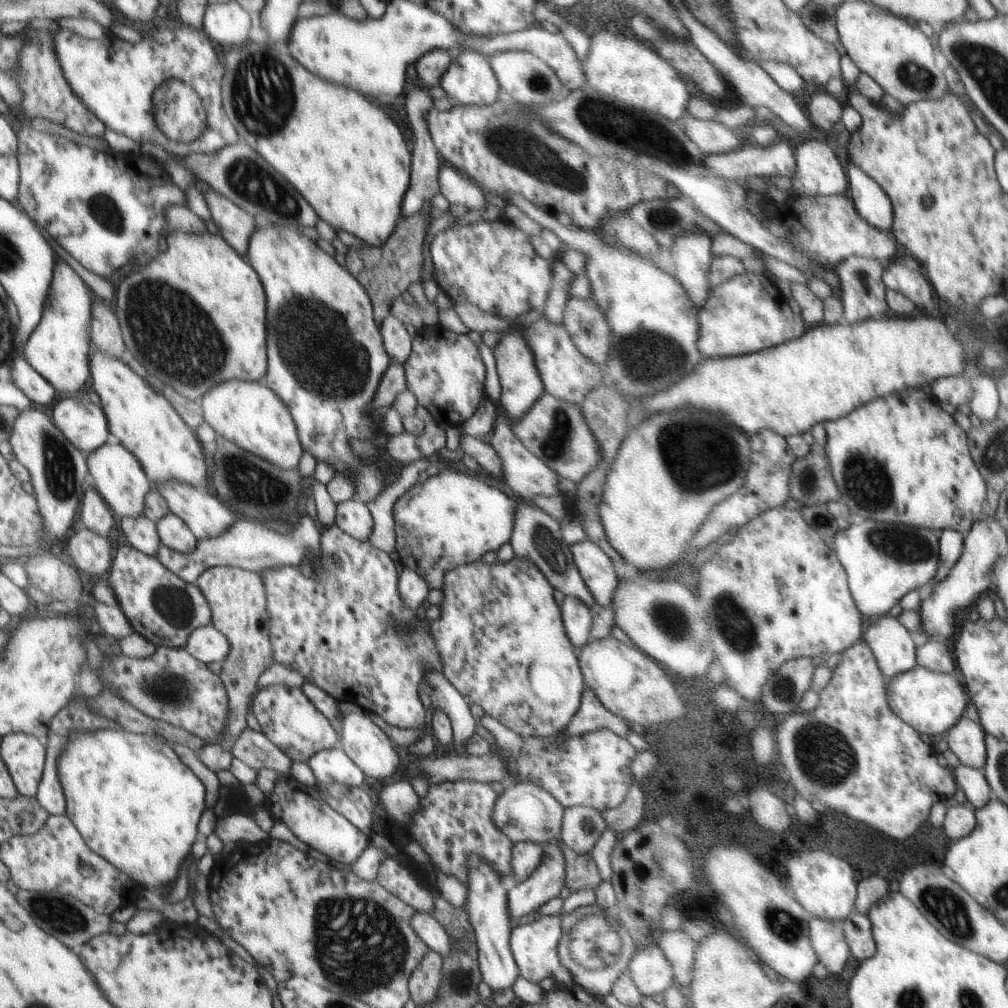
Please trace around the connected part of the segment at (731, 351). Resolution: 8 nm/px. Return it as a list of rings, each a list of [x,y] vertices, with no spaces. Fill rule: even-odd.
[[[745,272],[732,276],[717,287],[709,288],[706,301],[698,313],[699,344],[703,358],[734,357],[799,338],[807,326],[800,315],[789,310],[787,302],[771,288],[764,274]]]

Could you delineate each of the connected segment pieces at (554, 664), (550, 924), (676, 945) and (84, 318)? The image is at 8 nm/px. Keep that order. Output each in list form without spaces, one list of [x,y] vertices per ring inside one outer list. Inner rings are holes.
[[[512,557],[506,562],[491,564],[466,564],[452,568],[443,574],[441,601],[438,604],[439,618],[428,622],[428,632],[432,636],[433,644],[436,645],[437,654],[440,656],[441,672],[445,672],[447,680],[453,680],[461,692],[466,692],[467,701],[480,705],[485,714],[505,724],[512,731],[521,736],[563,736],[565,727],[571,722],[571,718],[579,710],[580,700],[583,698],[584,686],[583,674],[580,672],[579,660],[575,660],[573,645],[569,642],[568,635],[564,631],[563,616],[559,616],[559,608],[553,600],[553,590],[544,573],[540,571],[528,558]]]
[[[541,915],[537,920],[527,925],[514,925],[511,936],[511,947],[513,956],[516,959],[517,968],[520,968],[521,976],[529,982],[537,984],[539,980],[553,976],[555,981],[562,981],[563,986],[571,986],[571,976],[567,970],[559,964],[557,958],[557,940],[561,936],[561,918],[557,915]]]
[[[661,931],[656,945],[673,967],[677,986],[686,989],[694,974],[693,950],[695,942],[679,931]]]
[[[60,257],[59,270],[55,272],[52,292],[47,300],[44,315],[32,338],[22,349],[23,356],[31,366],[59,392],[75,394],[85,388],[90,371],[91,338],[89,326],[92,323],[93,295],[83,278]]]

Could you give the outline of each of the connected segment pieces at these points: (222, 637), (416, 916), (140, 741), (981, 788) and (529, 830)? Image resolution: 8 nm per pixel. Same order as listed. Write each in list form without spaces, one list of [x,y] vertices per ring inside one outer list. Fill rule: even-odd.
[[[209,624],[192,632],[185,649],[205,664],[209,662],[222,664],[229,656],[231,643],[223,631]]]
[[[415,910],[409,924],[416,935],[424,941],[428,950],[443,956],[452,947],[447,930],[432,914],[420,913]]]
[[[122,728],[101,729],[94,733],[77,733],[76,731],[72,731],[70,743],[64,749],[64,754],[58,761],[58,769],[64,786],[64,793],[68,800],[66,814],[72,819],[73,824],[76,824],[76,827],[80,829],[80,833],[87,841],[89,848],[92,848],[97,854],[105,857],[117,870],[128,874],[139,885],[142,885],[143,888],[153,890],[171,884],[176,887],[179,884],[178,877],[183,874],[182,871],[188,864],[191,850],[193,850],[193,844],[197,840],[197,834],[200,833],[199,825],[202,814],[207,807],[207,796],[205,785],[201,782],[200,777],[181,760],[181,757],[176,754],[175,749],[167,740],[163,740],[161,737],[155,735],[127,732]]]
[[[965,765],[954,768],[957,786],[975,809],[981,808],[991,798],[989,785],[982,770]]]
[[[511,782],[496,796],[492,808],[492,821],[512,844],[532,842],[543,845],[558,840],[563,807],[549,794],[531,782]]]

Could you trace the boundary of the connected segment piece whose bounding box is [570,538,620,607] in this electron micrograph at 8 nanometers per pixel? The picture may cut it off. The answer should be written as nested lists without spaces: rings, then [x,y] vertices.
[[[585,538],[571,546],[572,561],[592,593],[596,607],[611,606],[620,580],[615,575],[612,559],[600,545]]]

